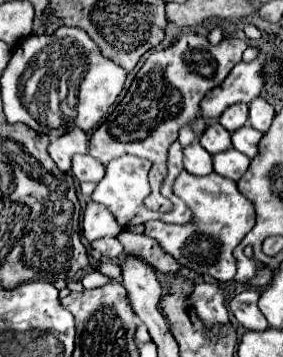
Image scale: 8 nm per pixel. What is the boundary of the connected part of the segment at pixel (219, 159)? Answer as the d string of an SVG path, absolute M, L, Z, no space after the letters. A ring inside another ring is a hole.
M229 148L225 152L219 152L213 156L213 170L223 176L223 178L229 178L233 182L237 182L245 170L249 168L249 158L241 152L237 152L235 148Z

